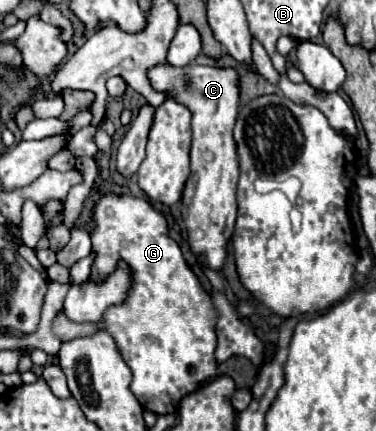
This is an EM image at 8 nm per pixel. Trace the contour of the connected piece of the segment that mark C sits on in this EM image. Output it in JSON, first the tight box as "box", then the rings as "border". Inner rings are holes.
{"box":[151,66,241,270],"border":[[[159,66],[151,68],[151,86],[169,92],[175,100],[187,106],[193,114],[193,142],[191,142],[191,176],[183,190],[183,220],[189,234],[191,250],[203,256],[205,264],[219,270],[225,260],[227,242],[233,236],[237,220],[237,180],[239,154],[233,138],[233,128],[239,110],[241,78],[231,66],[197,66],[185,68]]]}

